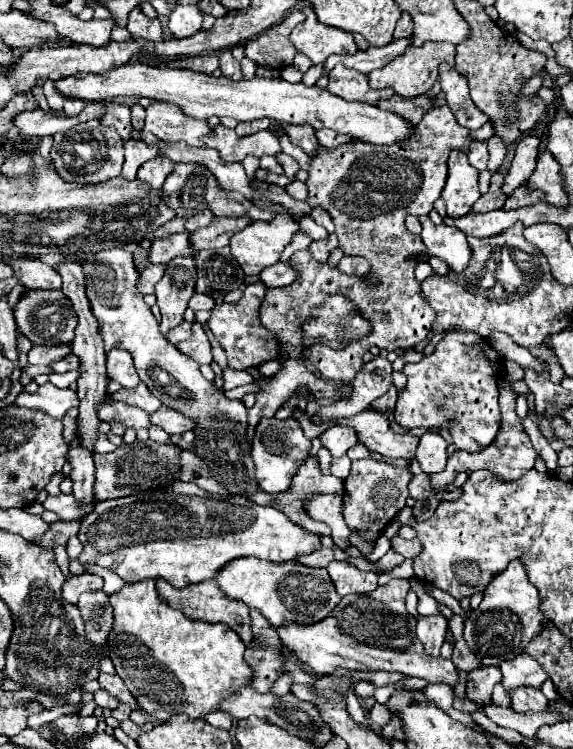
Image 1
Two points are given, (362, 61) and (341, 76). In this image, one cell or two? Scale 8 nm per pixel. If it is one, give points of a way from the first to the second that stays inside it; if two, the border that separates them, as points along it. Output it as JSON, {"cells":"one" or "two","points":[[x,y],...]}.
{"cells":"two","points":[[340,62],[344,64],[344,66],[347,66],[348,68],[353,68],[354,70],[361,72],[362,74],[368,75]]}

